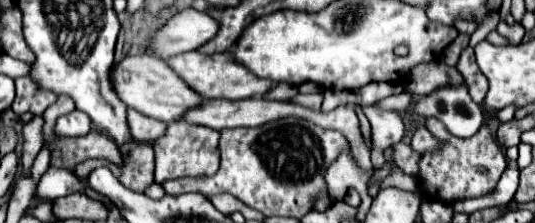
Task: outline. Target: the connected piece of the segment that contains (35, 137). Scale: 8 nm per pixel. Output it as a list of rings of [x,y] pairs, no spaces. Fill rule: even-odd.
[[[33,117],[29,123],[23,127],[23,151],[21,151],[21,175],[29,175],[29,169],[33,165],[33,157],[39,153],[39,149],[45,143],[43,135],[43,117]]]

